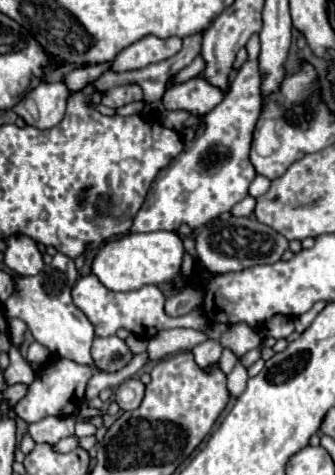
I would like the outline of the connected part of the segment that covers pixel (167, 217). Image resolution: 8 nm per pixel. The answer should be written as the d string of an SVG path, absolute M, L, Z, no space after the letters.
M252 35L246 45L248 59L236 73L228 95L212 111L208 111L192 141L186 141L184 151L174 157L152 181L142 209L132 219L132 233L144 231L178 231L182 223L198 229L224 211L230 211L248 195L248 185L256 177L256 169L248 159L252 131L262 111L262 73L258 69L260 39Z

